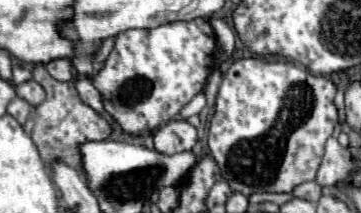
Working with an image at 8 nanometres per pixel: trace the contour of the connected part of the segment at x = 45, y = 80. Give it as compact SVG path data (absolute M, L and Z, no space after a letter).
M37 63L33 67L33 79L43 85L43 89L47 91L47 97L41 105L33 107L33 111L31 111L31 115L25 123L25 133L37 145L37 151L39 151L39 155L41 155L49 173L51 173L51 165L59 159L65 161L69 167L81 171L79 145L83 145L87 141L105 141L113 131L111 125L97 111L93 111L89 105L85 105L79 99L79 93L75 89L73 81L63 83L63 81L53 79L41 63Z

